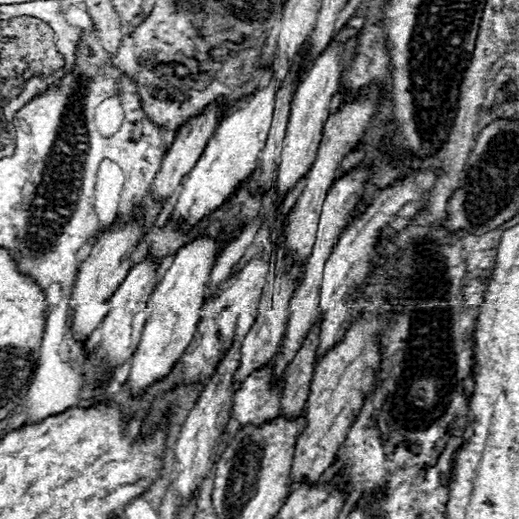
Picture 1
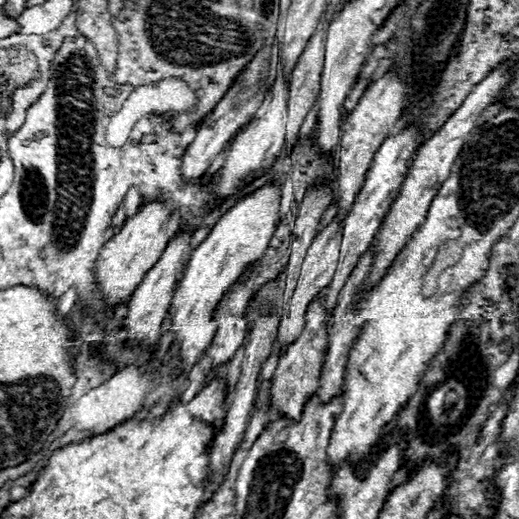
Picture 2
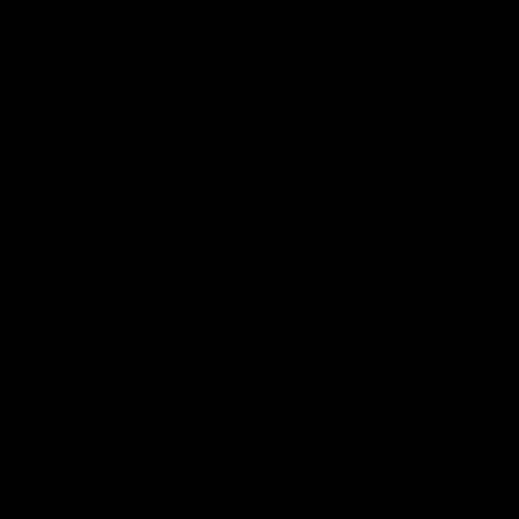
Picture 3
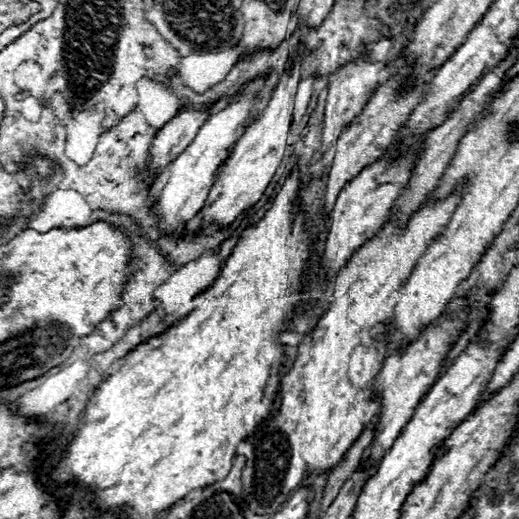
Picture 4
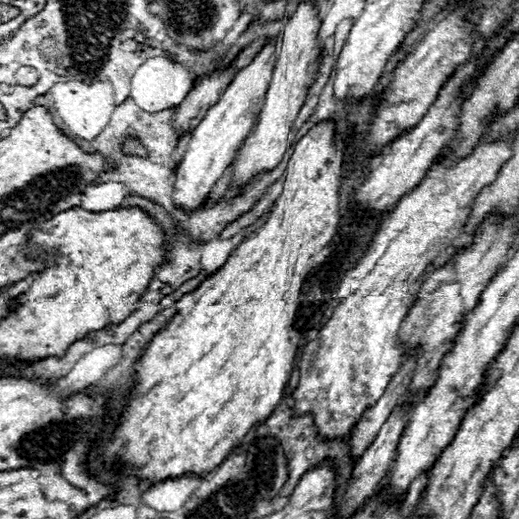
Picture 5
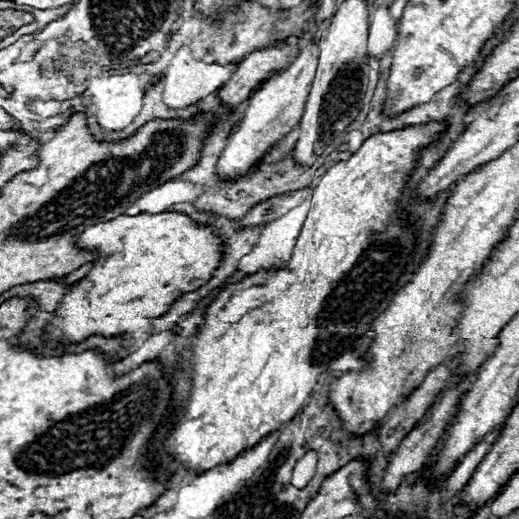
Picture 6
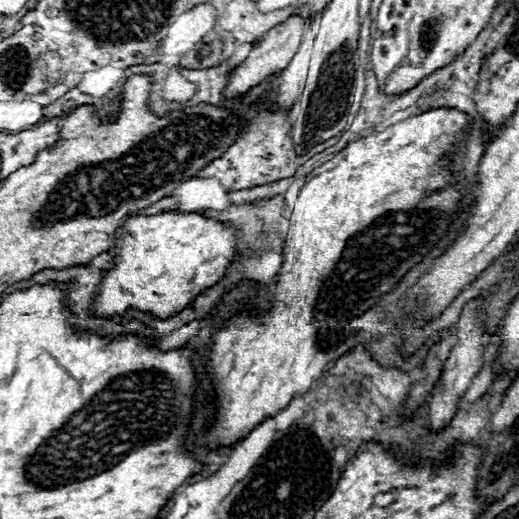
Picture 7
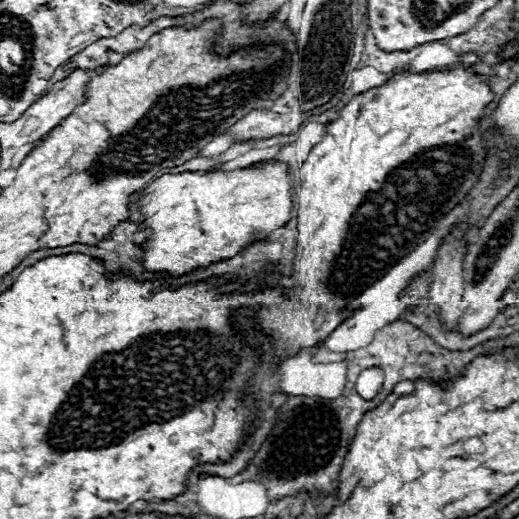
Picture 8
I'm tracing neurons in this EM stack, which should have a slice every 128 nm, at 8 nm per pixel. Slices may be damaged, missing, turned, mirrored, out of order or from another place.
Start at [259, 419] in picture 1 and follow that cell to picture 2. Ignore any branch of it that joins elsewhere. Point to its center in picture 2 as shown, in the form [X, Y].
[296, 379]

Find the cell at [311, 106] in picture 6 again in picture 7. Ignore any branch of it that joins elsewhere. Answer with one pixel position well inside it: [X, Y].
[325, 102]

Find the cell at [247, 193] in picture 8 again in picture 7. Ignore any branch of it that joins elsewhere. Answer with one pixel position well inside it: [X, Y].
[160, 264]

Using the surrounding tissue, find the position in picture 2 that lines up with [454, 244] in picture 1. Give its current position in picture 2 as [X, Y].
[461, 249]

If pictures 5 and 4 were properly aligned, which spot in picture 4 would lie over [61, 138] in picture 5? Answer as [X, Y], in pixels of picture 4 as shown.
[55, 143]

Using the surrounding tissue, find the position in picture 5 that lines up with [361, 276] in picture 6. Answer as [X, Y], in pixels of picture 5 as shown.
[346, 244]

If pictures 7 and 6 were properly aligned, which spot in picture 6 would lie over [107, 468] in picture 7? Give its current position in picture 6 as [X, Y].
[115, 457]

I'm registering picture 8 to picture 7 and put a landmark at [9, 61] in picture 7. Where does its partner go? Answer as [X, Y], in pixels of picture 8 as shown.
[5, 40]

